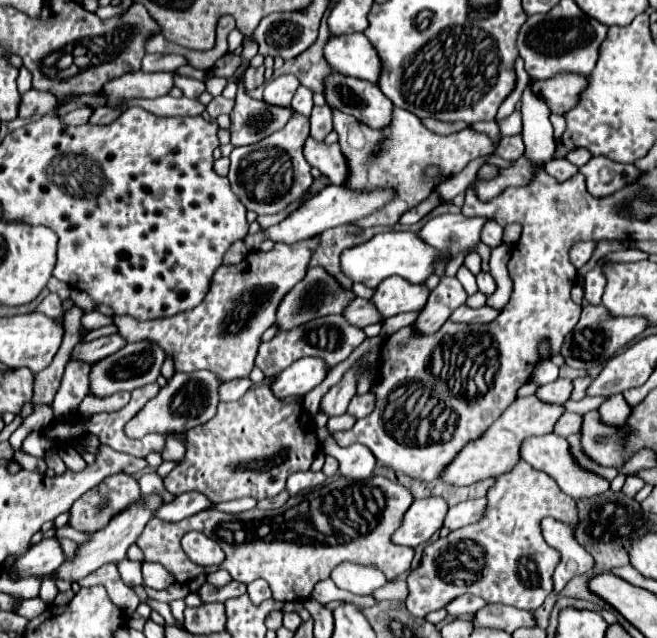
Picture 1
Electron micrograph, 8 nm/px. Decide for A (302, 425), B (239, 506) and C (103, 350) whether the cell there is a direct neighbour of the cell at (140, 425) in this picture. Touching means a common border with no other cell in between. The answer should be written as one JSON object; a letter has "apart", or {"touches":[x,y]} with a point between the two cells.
{"A":{"touches":[203,423]},"B":"apart","C":"apart"}

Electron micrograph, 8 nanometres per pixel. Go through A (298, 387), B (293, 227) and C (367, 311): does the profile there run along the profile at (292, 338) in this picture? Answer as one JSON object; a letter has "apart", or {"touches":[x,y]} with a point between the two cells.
{"A":{"touches":[301,358]},"B":"apart","C":{"touches":[351,322]}}

